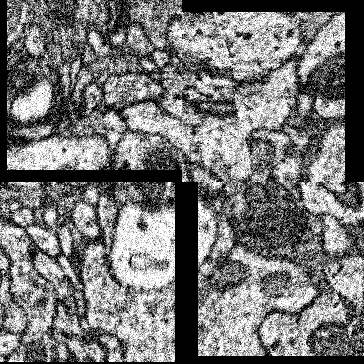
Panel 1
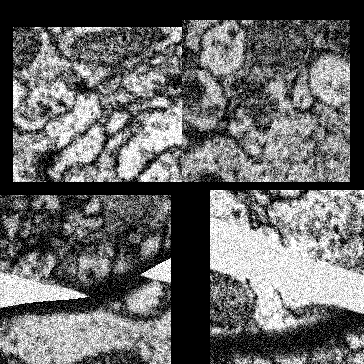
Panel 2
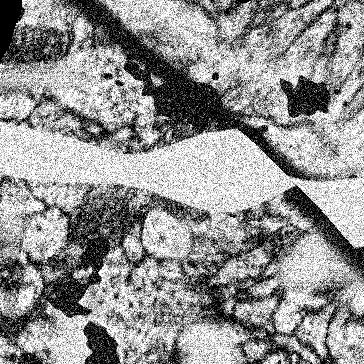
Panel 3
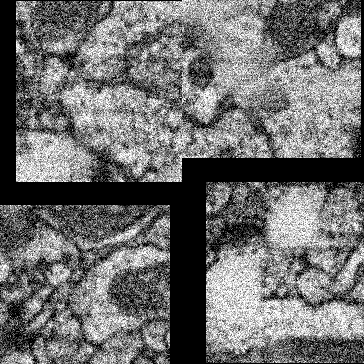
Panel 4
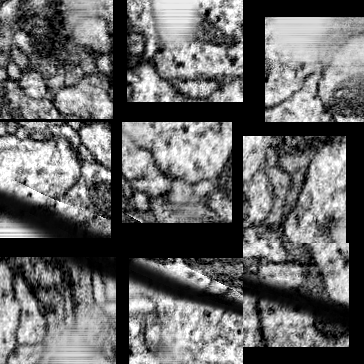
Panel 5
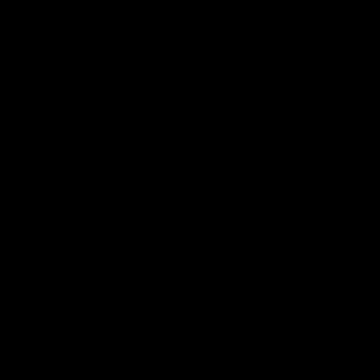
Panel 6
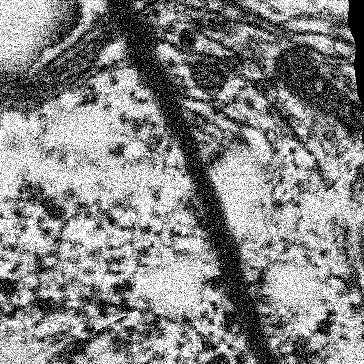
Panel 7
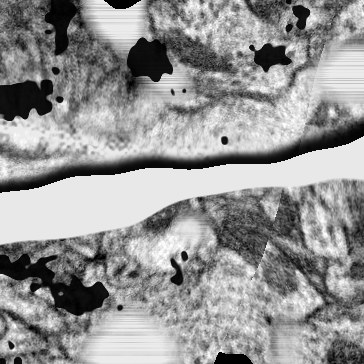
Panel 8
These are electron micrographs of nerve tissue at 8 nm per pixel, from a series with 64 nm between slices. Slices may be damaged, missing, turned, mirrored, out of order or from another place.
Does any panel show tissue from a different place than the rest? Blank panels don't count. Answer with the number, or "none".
7

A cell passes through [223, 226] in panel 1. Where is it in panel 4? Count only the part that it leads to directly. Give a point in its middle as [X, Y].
[328, 58]

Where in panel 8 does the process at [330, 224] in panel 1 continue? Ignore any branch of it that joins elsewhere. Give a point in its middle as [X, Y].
[351, 280]

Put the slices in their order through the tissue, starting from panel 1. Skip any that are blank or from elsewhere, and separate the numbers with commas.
1, 5, 8, 2, 3, 4

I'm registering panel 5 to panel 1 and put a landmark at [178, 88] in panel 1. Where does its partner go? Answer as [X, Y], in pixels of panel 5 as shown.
[153, 91]

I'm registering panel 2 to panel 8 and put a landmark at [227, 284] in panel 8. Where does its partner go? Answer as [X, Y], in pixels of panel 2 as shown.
[286, 131]

